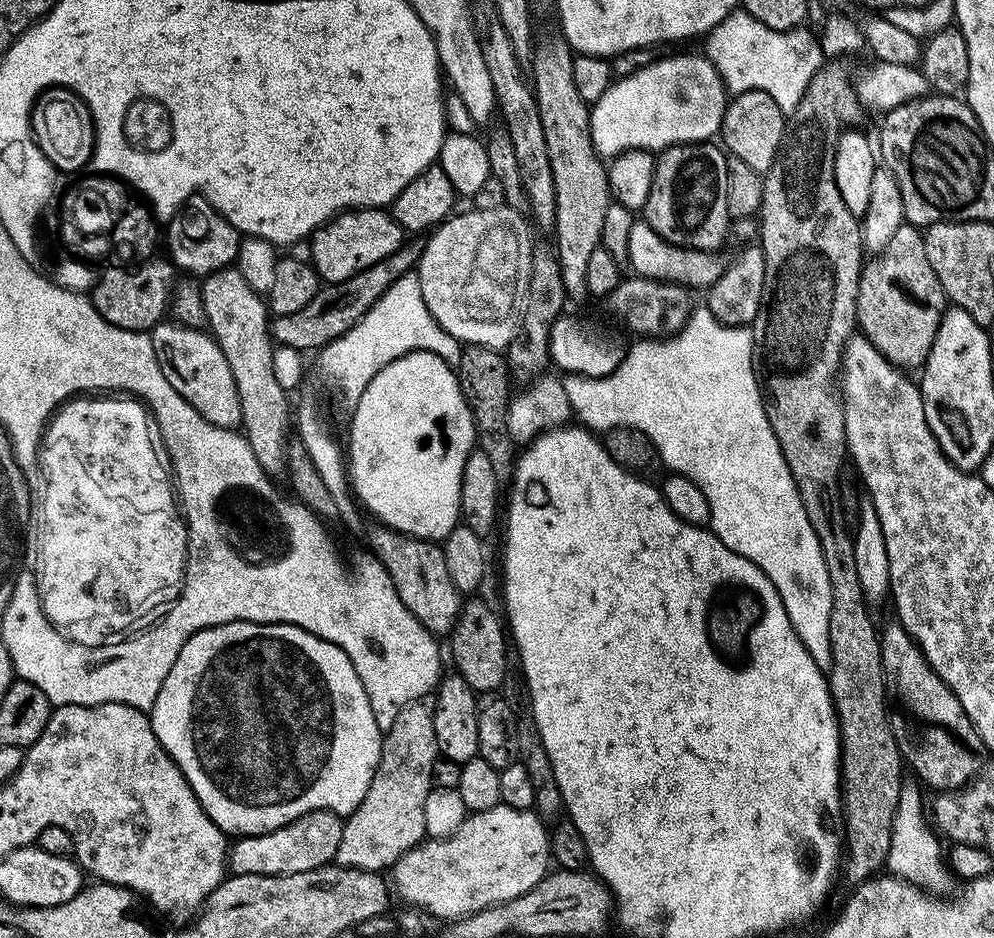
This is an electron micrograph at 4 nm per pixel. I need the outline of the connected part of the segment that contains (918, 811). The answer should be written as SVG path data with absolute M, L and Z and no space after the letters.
M905 783L900 789L898 810L894 814L894 826L890 834L890 854L886 868L891 875L921 885L928 890L948 888L952 880L954 881L954 876L946 863L945 853L943 851L940 853L941 837L926 815L926 800L924 804L923 798L920 797L921 785L916 784Z

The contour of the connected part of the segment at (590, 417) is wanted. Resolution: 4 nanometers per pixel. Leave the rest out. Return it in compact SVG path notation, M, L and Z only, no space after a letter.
M706 306L693 309L692 316L675 336L640 338L609 376L568 374L563 377L575 419L592 430L637 428L650 438L661 465L677 476L690 478L710 502L711 531L730 550L750 558L774 582L790 614L790 622L810 650L810 658L825 670L832 666L830 654L830 574L822 558L822 546L786 466L778 438L764 409L764 396L752 354L752 329L723 324Z

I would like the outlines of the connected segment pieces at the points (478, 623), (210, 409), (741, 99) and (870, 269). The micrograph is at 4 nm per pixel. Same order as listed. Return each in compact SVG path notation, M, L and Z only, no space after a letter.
M474 596L463 603L460 616L450 634L455 671L462 675L472 690L478 694L501 689L509 673L506 656L508 636L505 627L503 630L502 626L504 627L503 621L498 620L493 610L478 599L478 596Z
M175 322L157 324L150 335L166 382L170 382L170 386L174 386L174 390L178 390L178 394L182 394L182 398L190 402L206 422L235 429L240 424L240 399L234 374L230 374L230 366L211 335L200 328L188 328Z
M754 90L735 95L729 101L718 136L723 147L731 155L742 158L742 162L746 162L750 170L767 174L780 154L785 131L786 113L779 108L770 94Z
M907 222L901 223L900 228L894 234L894 238L890 238L890 242L885 248L880 251L880 253L873 255L871 257L872 261L865 263L863 265L860 274L860 289L858 290L858 298L856 299L856 323L858 325L859 331L865 338L873 344L881 354L886 357L890 363L896 365L897 368L901 370L912 370L908 368L916 368L915 370L923 369L924 363L928 360L928 355L930 350L934 346L934 338L938 334L938 326L940 325L940 320L944 316L944 310L946 307L946 297L942 286L938 282L938 278L934 274L934 269L930 266L930 261L926 259L926 246L924 245L924 238L921 229L915 224L910 224Z

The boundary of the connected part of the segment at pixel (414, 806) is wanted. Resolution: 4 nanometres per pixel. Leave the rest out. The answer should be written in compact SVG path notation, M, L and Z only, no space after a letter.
M415 700L398 710L394 726L383 733L380 761L366 798L343 821L344 829L338 844L335 863L344 870L383 873L417 847L426 836L424 803L434 787L432 767L437 758L433 705Z

